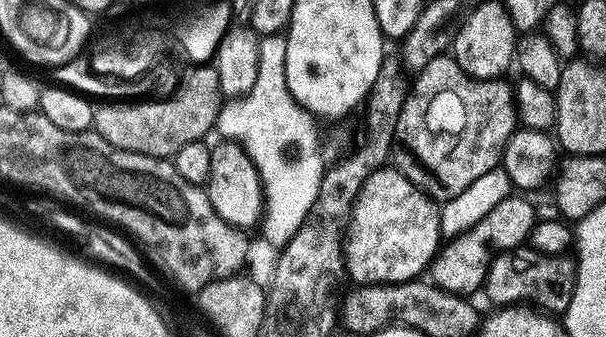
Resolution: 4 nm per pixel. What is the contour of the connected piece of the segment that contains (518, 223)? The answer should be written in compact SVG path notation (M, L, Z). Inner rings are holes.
M513 196L502 200L502 204L496 205L486 216L482 216L482 220L474 224L474 228L457 238L447 239L432 259L430 278L434 285L461 296L472 296L475 290L479 291L488 277L492 259L505 250L523 247L538 221L535 208L524 198L527 197Z

